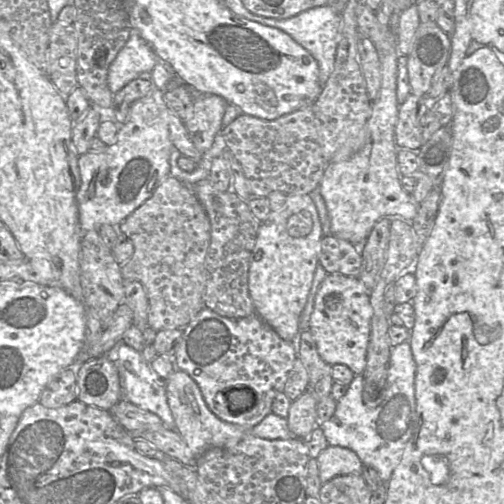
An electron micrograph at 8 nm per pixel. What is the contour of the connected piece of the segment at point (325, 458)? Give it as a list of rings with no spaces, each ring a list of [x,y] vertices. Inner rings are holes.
[[[328,445],[316,460],[322,484],[339,475],[362,474],[364,468],[354,451],[340,446]]]

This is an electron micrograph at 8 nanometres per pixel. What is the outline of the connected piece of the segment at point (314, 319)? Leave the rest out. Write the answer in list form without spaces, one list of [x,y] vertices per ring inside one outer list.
[[[339,273],[327,274],[316,293],[309,323],[309,331],[322,360],[331,366],[344,364],[355,375],[362,375],[367,364],[372,316],[370,291],[360,279]]]

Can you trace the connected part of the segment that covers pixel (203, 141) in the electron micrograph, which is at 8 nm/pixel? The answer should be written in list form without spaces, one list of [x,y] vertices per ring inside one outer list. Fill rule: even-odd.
[[[214,94],[196,96],[190,117],[183,121],[194,146],[205,154],[222,128],[222,119],[228,102]]]

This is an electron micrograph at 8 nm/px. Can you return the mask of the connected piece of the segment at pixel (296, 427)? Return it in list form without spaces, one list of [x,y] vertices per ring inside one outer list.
[[[308,391],[291,402],[287,422],[291,432],[299,439],[306,439],[317,426],[317,401]]]

